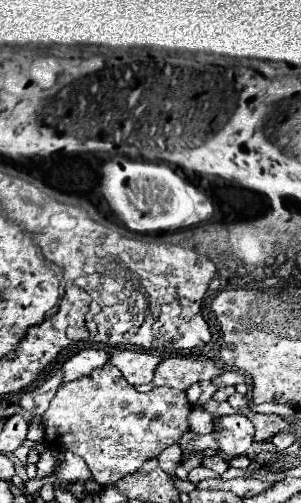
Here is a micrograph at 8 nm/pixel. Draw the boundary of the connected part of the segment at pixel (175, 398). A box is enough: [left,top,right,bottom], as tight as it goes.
[31,365,193,487]

